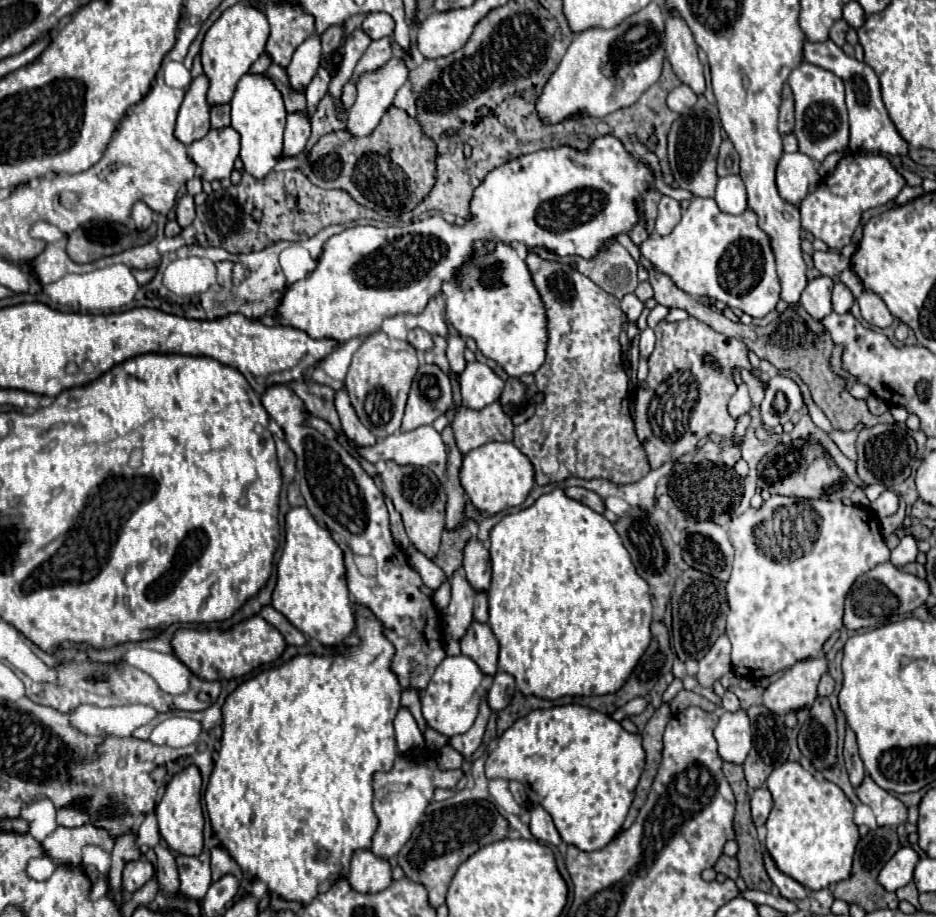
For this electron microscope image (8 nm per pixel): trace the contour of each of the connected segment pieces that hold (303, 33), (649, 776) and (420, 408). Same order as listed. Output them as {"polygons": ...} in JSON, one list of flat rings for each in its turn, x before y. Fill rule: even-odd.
{"polygons":[[[287,2,267,4,261,6,261,10,267,14,271,24,271,36,265,50,271,54,273,62,287,66,295,48,315,32,313,16,303,14,299,6]],[[661,704,659,710,655,710,653,718,647,722,645,730,641,732,641,738,643,738,643,750,645,750,645,768,643,768,643,774,639,778,639,784,635,788,635,800,629,808,629,814,623,822,623,830,627,830,639,808,645,804,645,798,649,794,649,788,651,788,651,782,657,774,657,768,659,768,659,762,661,762,661,750,663,750,663,730,667,726,667,720,671,720,671,712,669,712,669,706,667,704]],[[421,364,413,380,401,430,415,430,423,424,433,424,453,404,451,382,439,366]]]}

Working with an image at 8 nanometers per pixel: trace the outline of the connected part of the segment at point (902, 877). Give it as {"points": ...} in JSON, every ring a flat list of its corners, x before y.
{"points":[[901,848,879,872,879,884,887,892,895,892,897,888,903,888,913,878,913,868,917,864,919,856,913,848]]}

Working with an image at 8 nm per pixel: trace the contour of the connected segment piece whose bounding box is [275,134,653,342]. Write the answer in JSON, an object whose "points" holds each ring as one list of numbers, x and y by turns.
{"points":[[611,134,595,138,583,150,559,146,523,154,485,176,483,184,479,184,471,196,469,218,461,224,447,224,441,216,429,216,407,226,355,226,331,236,323,246,323,254,319,256,313,274,289,286,275,318,279,324,299,328,311,338,347,342,357,336,373,334,381,328,385,318,423,312,427,302,441,294,443,282,457,280,461,266,469,262,475,252,475,240,483,240,487,252,493,252,497,242,523,242,529,250,547,248,557,256,597,256,601,248,615,242,619,234,629,234,639,222,639,198,651,186,653,172,647,162,627,152,625,144]]}

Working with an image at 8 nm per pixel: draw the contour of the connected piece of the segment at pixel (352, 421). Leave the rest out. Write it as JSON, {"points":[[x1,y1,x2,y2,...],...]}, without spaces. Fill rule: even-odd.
{"points":[[345,390,335,394,335,408,339,412,339,418,341,418,341,424,343,424,343,432,349,436,349,440,359,444,361,448,375,444,375,436,359,422,359,418,357,418,357,414,355,414]]}

